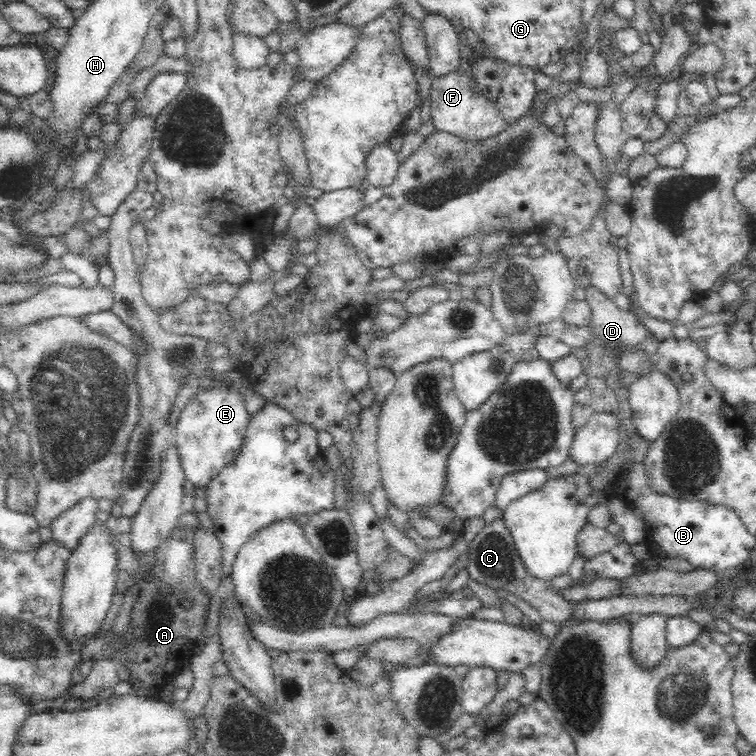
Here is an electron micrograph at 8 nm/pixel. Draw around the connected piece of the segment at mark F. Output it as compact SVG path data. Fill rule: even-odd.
M454 70L445 75L433 77L429 98L430 116L435 130L445 132L460 140L480 142L480 140L494 138L508 126L494 105L473 89L469 77L463 72Z

